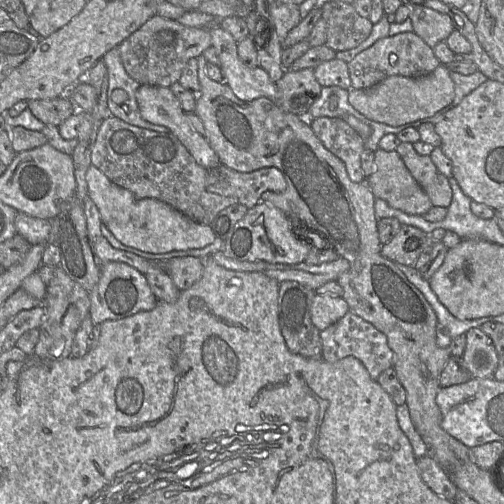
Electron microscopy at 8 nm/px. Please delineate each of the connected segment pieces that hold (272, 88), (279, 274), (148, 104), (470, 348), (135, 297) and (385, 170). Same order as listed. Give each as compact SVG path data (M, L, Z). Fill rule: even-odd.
M220 25L207 28L210 30L211 45L216 49L221 62L221 70L226 83L237 98L248 101L267 97L277 102L277 88L268 73L257 66L247 67L239 58L237 41Z
M217 251L211 256L217 264L226 269L261 272L279 283L292 280L312 289L317 289L328 281L337 280L340 274L350 268L349 261L343 257L315 265L305 261L297 264L269 263L261 260L243 261L228 257L223 251Z
M140 85L135 93L135 97L141 117L152 124L168 128L186 147L197 164L205 169L212 169L220 164L218 155L210 146L207 139L191 126L179 100L169 87Z
M480 328L466 332L466 347L462 360L473 378L493 377L499 356L493 341Z
M122 262L101 264L100 277L90 292L89 316L94 324L105 320L122 319L137 312L150 310L157 304L157 298L150 289L145 274Z
M377 148L374 162L374 171L366 177L366 183L376 198L385 200L392 208L415 215L423 215L433 206L397 150Z

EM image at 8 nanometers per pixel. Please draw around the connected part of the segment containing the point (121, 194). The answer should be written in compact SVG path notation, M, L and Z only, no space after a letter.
M90 165L86 172L87 195L99 210L102 223L122 244L150 253L204 248L213 243L216 235L210 225L190 219L164 201L154 198L137 198L131 191L111 182L97 167Z

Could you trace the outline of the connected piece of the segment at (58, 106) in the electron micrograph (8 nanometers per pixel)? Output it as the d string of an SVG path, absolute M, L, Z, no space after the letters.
M68 97L51 100L28 100L27 109L45 125L57 127L78 111L73 101Z

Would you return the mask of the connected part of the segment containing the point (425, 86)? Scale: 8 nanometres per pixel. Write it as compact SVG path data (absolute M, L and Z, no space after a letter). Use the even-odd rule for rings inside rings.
M439 64L431 73L419 77L389 76L366 89L350 89L349 103L367 118L391 126L430 117L450 104L455 96L455 85L448 65Z

